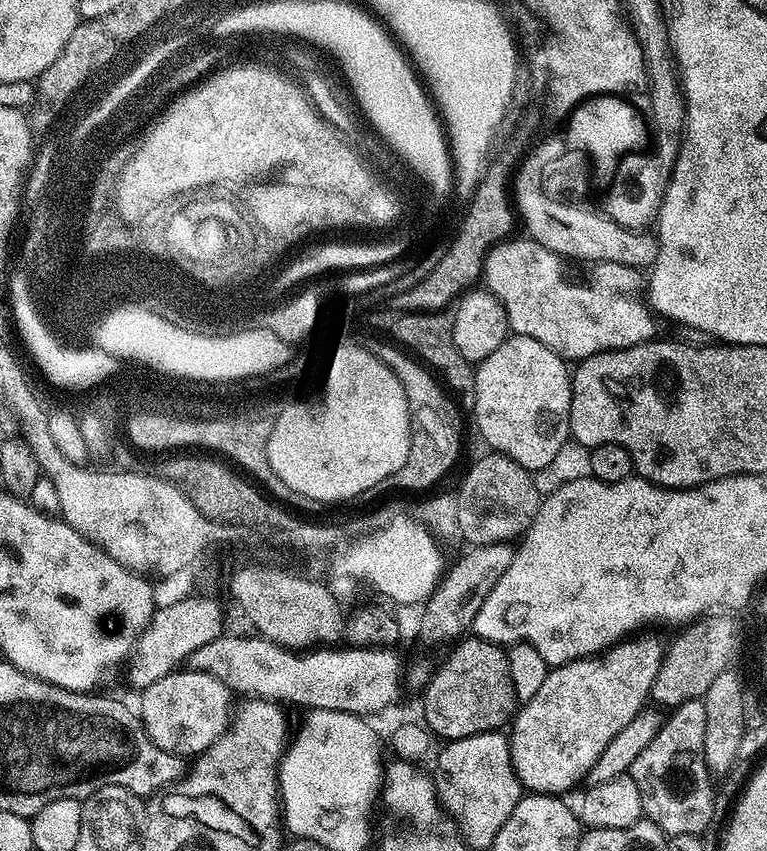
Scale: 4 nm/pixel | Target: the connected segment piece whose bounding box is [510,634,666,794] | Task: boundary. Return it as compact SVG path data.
M644 634L629 635L595 656L555 665L549 671L546 682L542 682L538 694L519 705L510 724L512 765L516 777L529 793L565 794L570 791L578 780L583 781L587 777L594 762L598 762L598 754L610 746L610 738L614 738L614 734L618 734L626 722L645 711L652 695L654 674L658 674L658 666L662 666L666 644L656 636L640 635Z

